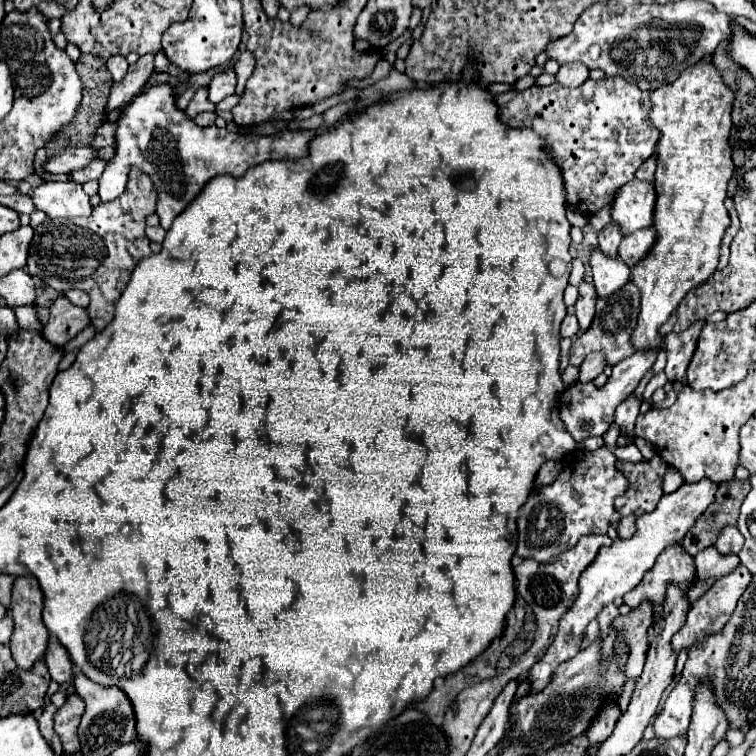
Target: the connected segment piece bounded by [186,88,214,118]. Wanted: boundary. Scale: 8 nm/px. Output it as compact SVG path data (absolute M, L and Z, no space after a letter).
M202 88L196 91L193 100L188 104L186 114L190 118L196 118L200 112L210 112L210 110L214 110L214 104L208 100L207 88Z

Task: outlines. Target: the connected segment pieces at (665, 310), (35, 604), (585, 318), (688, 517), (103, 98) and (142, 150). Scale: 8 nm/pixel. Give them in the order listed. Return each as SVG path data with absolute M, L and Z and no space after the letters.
M700 62L696 66L686 68L676 82L658 88L652 92L652 112L650 122L662 132L656 144L656 208L654 208L654 228L656 228L656 242L650 248L648 256L642 258L632 268L632 282L640 290L640 314L638 326L632 332L632 346L636 350L662 350L666 338L660 334L660 324L664 324L672 312L676 310L678 302L698 284L704 284L716 270L718 256L720 256L720 240L730 226L730 214L726 210L726 194L728 182L734 172L734 164L730 158L728 134L730 134L730 106L732 106L732 92L722 82L718 70L710 62Z
M32 574L16 578L14 588L12 588L12 610L10 610L16 626L14 626L14 634L10 640L10 650L12 650L14 662L20 668L32 668L34 662L46 654L48 630L42 622L42 610L44 610L44 594L40 590L38 580Z
M586 280L580 282L578 286L580 290L580 296L578 296L578 302L576 302L576 318L580 322L580 330L588 330L590 324L592 324L592 318L594 318L594 306L596 306L596 292L594 292L594 286L588 284Z
M706 478L692 482L692 484L682 484L676 492L664 494L662 500L658 502L656 510L652 510L636 520L636 534L632 538L626 538L626 540L616 538L612 542L612 546L600 548L594 564L590 564L586 568L586 572L582 572L582 576L580 576L578 598L574 602L574 606L562 616L560 628L558 628L558 634L556 634L552 646L546 650L542 660L538 660L528 672L530 692L540 692L540 686L546 686L550 682L550 678L554 676L556 666L562 664L564 660L572 658L580 650L586 626L590 624L590 620L594 620L598 616L598 612L606 604L610 604L610 602L614 602L614 598L624 596L626 592L634 590L642 582L644 574L654 566L658 554L672 544L680 544L682 536L686 536L686 532L694 526L694 520L714 502L716 490L718 490L718 484L714 484L712 480L706 480Z
M82 54L80 60L76 62L76 70L80 74L80 80L84 84L84 98L82 98L82 104L78 108L78 114L74 118L72 124L68 124L68 128L64 128L62 132L58 132L54 136L54 140L46 146L46 152L48 156L54 156L58 152L62 152L66 146L88 146L94 136L96 136L96 130L106 124L106 104L108 104L108 96L110 96L110 88L114 84L108 68L106 68L106 60L102 58L96 58L96 56L90 56L90 54Z
M166 84L154 86L136 96L122 110L116 130L116 156L108 162L98 180L98 194L102 202L110 202L124 192L132 166L148 174L158 192L156 214L164 230L172 226L172 220L188 208L188 204L214 176L230 174L234 178L242 178L248 168L268 160L306 158L310 140L316 138L316 130L282 130L274 136L248 136L242 140L240 134L230 134L226 128L200 128L184 112L172 108L176 108L174 96Z

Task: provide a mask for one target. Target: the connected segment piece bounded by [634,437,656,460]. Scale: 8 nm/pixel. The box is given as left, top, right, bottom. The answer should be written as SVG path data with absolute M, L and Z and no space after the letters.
M637 437L637 438L635 438L634 444L640 450L640 452L645 460L650 460L655 456L656 449L647 440Z

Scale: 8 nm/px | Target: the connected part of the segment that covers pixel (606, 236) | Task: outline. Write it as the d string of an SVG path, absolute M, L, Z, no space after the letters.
M610 222L604 230L598 232L598 248L604 256L616 256L616 250L618 250L618 244L620 244L622 236L620 236L620 230L614 222Z

